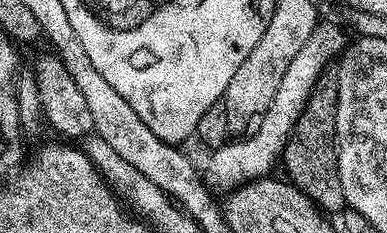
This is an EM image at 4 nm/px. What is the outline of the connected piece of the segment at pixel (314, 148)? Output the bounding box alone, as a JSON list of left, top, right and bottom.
[281,72,347,215]

